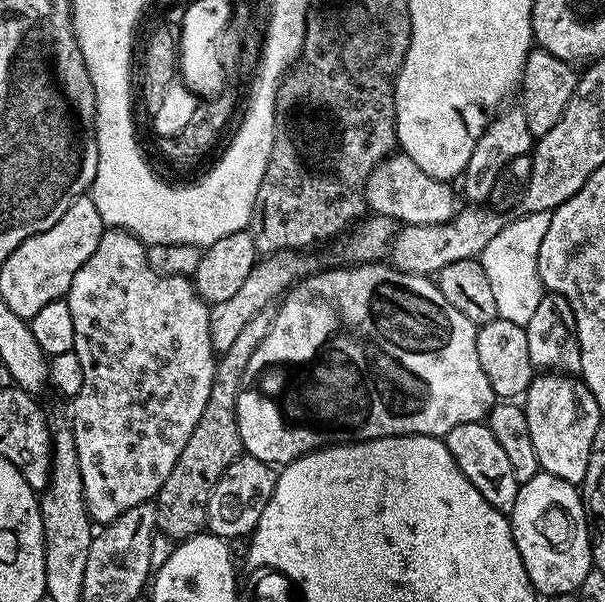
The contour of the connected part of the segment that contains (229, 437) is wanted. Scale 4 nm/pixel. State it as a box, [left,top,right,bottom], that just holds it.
[156,313,270,540]

